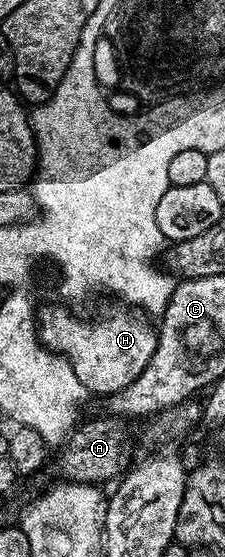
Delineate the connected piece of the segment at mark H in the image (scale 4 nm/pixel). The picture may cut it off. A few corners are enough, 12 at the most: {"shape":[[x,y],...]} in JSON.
{"shape":[[119,306],[86,324],[38,313],[39,341],[67,357],[88,393],[123,392],[157,334]]}

